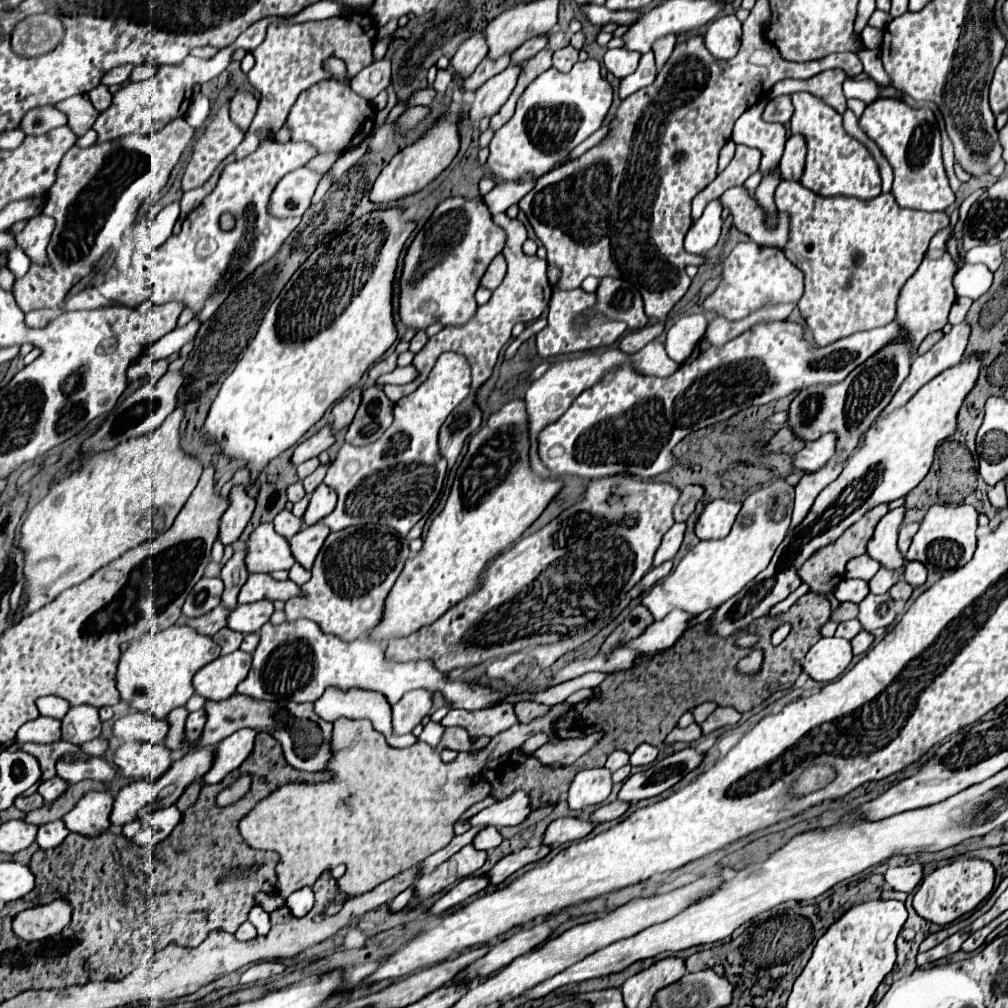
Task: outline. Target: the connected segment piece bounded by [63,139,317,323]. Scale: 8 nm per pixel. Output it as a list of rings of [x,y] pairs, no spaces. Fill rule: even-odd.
[[[265,141],[257,149],[257,153],[251,153],[245,159],[239,159],[233,165],[225,167],[217,187],[211,191],[211,195],[205,197],[201,207],[193,209],[187,215],[187,219],[183,221],[183,229],[177,235],[171,235],[151,253],[133,257],[127,273],[119,273],[117,277],[107,279],[97,287],[79,291],[67,301],[63,311],[99,309],[111,305],[137,307],[149,301],[149,297],[155,293],[157,305],[171,301],[183,303],[195,313],[195,319],[205,323],[241,281],[245,281],[259,265],[263,265],[277,253],[289,233],[299,225],[299,217],[271,217],[267,213],[267,201],[275,183],[283,175],[303,167],[315,155],[317,151],[313,151],[311,145],[303,141]],[[211,207],[217,209],[217,213],[207,211]],[[223,213],[231,213],[235,217],[235,227],[229,231],[221,229],[219,225],[219,217]]]

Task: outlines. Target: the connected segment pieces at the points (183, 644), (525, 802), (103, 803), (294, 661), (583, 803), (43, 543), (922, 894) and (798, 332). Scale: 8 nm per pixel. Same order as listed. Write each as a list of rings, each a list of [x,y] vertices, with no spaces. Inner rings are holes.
[[[171,625],[159,633],[145,633],[141,639],[133,641],[121,655],[119,661],[119,669],[117,669],[117,689],[121,693],[121,699],[127,701],[133,709],[149,713],[157,719],[165,719],[167,713],[175,707],[183,707],[189,697],[195,693],[193,689],[193,675],[207,663],[211,663],[213,659],[217,659],[221,653],[221,647],[205,635],[199,635],[195,629],[187,627],[187,625]]]
[[[521,791],[513,793],[511,797],[493,803],[491,807],[485,807],[477,815],[469,817],[469,825],[493,825],[497,829],[505,825],[519,825],[529,815],[529,797]]]
[[[89,791],[63,817],[69,831],[97,837],[109,827],[109,813],[113,809],[111,791]]]
[[[299,619],[295,623],[271,625],[265,623],[261,627],[261,641],[253,653],[253,665],[247,677],[237,685],[237,693],[267,699],[267,701],[317,701],[325,687],[337,685],[341,689],[361,687],[379,691],[393,705],[407,691],[413,689],[429,689],[441,691],[445,699],[457,709],[485,709],[489,705],[499,703],[507,697],[507,691],[493,691],[489,687],[477,687],[463,681],[449,681],[443,673],[433,669],[431,661],[407,661],[407,663],[391,663],[385,661],[385,645],[373,643],[369,639],[355,639],[351,643],[341,641],[329,633],[323,633],[319,625],[313,621]]]
[[[607,767],[583,769],[575,775],[571,789],[569,789],[569,807],[571,809],[585,809],[589,805],[601,803],[609,797],[613,787],[611,771]]]
[[[175,409],[163,421],[161,429],[155,429],[151,435],[137,437],[137,441],[127,441],[117,449],[94,455],[93,461],[89,461],[89,465],[81,469],[77,477],[69,477],[69,481],[61,481],[59,485],[51,487],[47,497],[29,511],[21,527],[21,541],[17,545],[25,557],[21,617],[39,611],[65,589],[79,585],[97,569],[121,557],[125,551],[165,533],[173,525],[179,509],[185,505],[203,471],[203,467],[195,459],[187,457],[179,449],[179,423],[181,409]]]
[[[957,859],[951,865],[935,869],[931,875],[925,875],[919,889],[913,895],[913,907],[917,913],[933,923],[949,925],[965,913],[977,909],[977,905],[993,891],[995,869],[987,861],[981,859]]]
[[[777,321],[755,325],[723,347],[699,341],[691,357],[667,379],[645,377],[623,365],[607,373],[595,389],[583,391],[563,417],[549,423],[539,433],[537,451],[553,475],[595,479],[627,471],[637,477],[655,479],[681,465],[681,459],[673,455],[673,447],[691,431],[729,419],[751,405],[777,401],[805,385],[843,381],[857,363],[869,359],[881,345],[887,345],[895,337],[899,337],[899,325],[893,321],[873,331],[853,333],[849,350],[836,352],[834,343],[815,350],[803,339],[801,325]],[[837,354],[838,360],[830,357]],[[553,445],[565,449],[561,457],[547,455]]]

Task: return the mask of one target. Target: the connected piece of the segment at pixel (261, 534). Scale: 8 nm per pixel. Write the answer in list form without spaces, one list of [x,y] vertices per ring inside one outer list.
[[[261,523],[249,535],[245,551],[245,565],[251,573],[289,570],[295,565],[287,539],[273,529],[273,523]]]

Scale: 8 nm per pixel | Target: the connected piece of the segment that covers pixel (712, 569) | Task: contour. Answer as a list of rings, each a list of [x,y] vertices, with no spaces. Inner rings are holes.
[[[783,479],[751,493],[743,501],[731,533],[719,541],[701,541],[683,557],[683,561],[671,571],[671,575],[661,579],[643,595],[641,605],[651,611],[655,621],[661,621],[673,609],[681,609],[691,615],[699,615],[707,609],[717,609],[727,599],[737,595],[769,565],[775,549],[789,531],[791,513],[793,487]]]

